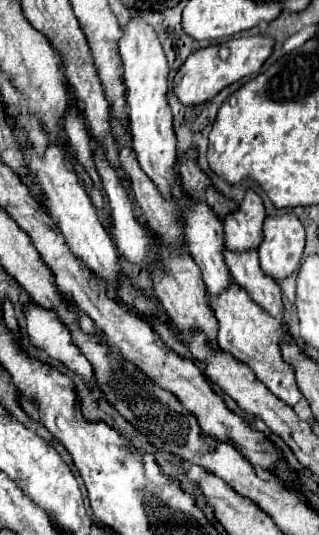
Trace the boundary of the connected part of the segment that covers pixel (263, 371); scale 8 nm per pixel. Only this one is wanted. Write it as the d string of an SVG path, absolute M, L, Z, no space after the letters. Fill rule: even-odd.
M231 284L227 292L221 296L209 298L209 304L219 320L219 346L225 352L231 352L235 360L247 364L259 382L263 382L279 400L293 406L297 404L303 394L299 392L299 386L295 384L295 368L283 360L281 354L281 334L289 334L289 328L283 324L281 318L271 318L267 312L263 312L255 302L251 302L249 294L237 286Z

